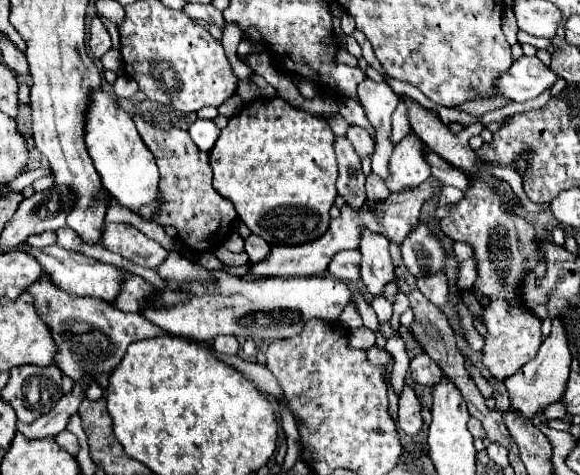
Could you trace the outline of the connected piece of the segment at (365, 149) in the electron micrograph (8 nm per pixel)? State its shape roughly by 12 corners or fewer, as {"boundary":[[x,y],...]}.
{"boundary":[[351,124],[347,138],[363,156],[371,156],[373,144],[365,128]]}

